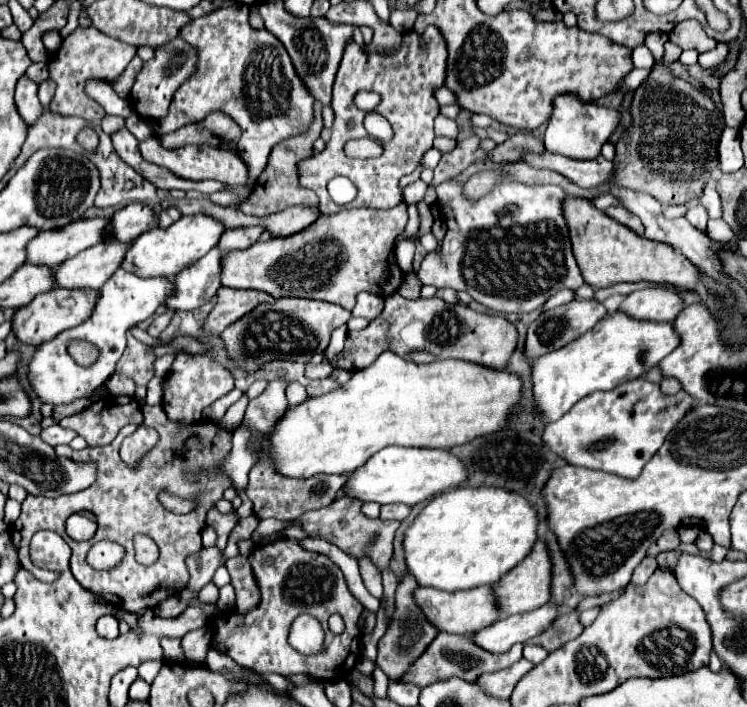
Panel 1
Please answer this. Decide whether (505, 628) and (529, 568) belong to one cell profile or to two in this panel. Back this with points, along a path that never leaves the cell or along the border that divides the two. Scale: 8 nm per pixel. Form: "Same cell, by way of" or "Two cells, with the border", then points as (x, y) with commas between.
Two cells, with the border (504, 617), (520, 613), (527, 613), (528, 611), (535, 611), (536, 609), (539, 609), (540, 607), (546, 605), (546, 603), (551, 602)

